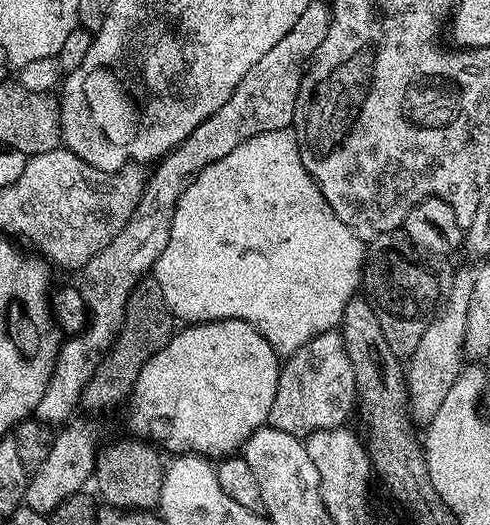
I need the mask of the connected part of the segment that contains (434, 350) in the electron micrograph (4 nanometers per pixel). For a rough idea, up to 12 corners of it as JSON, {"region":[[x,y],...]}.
{"region":[[455,270],[405,364],[411,420],[425,429],[464,370],[473,270]]}

